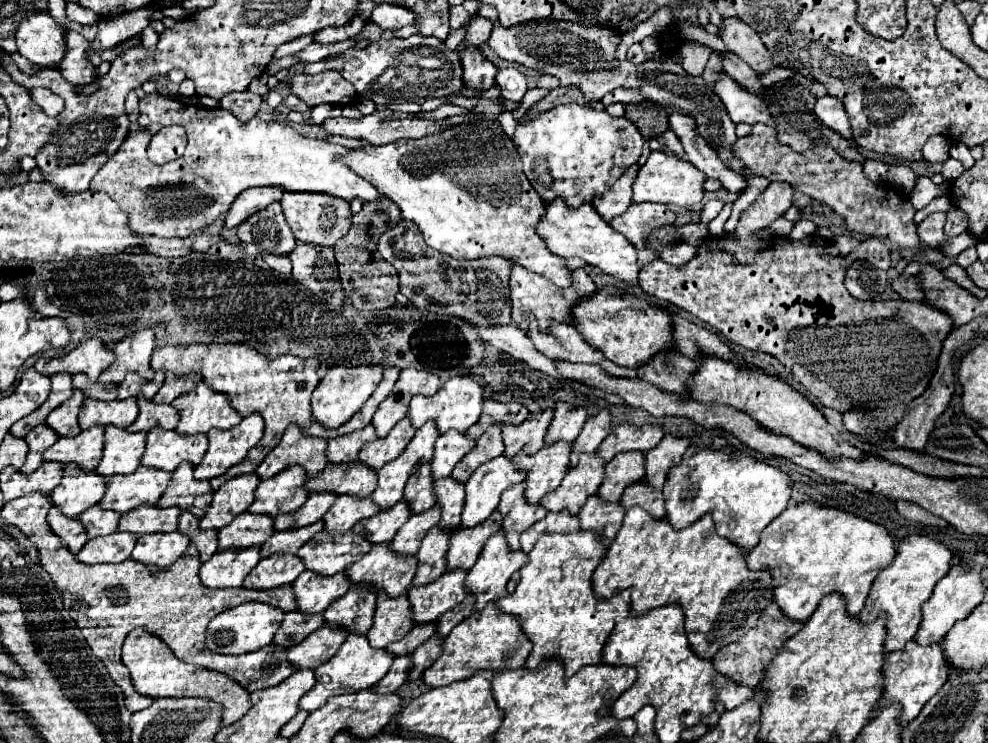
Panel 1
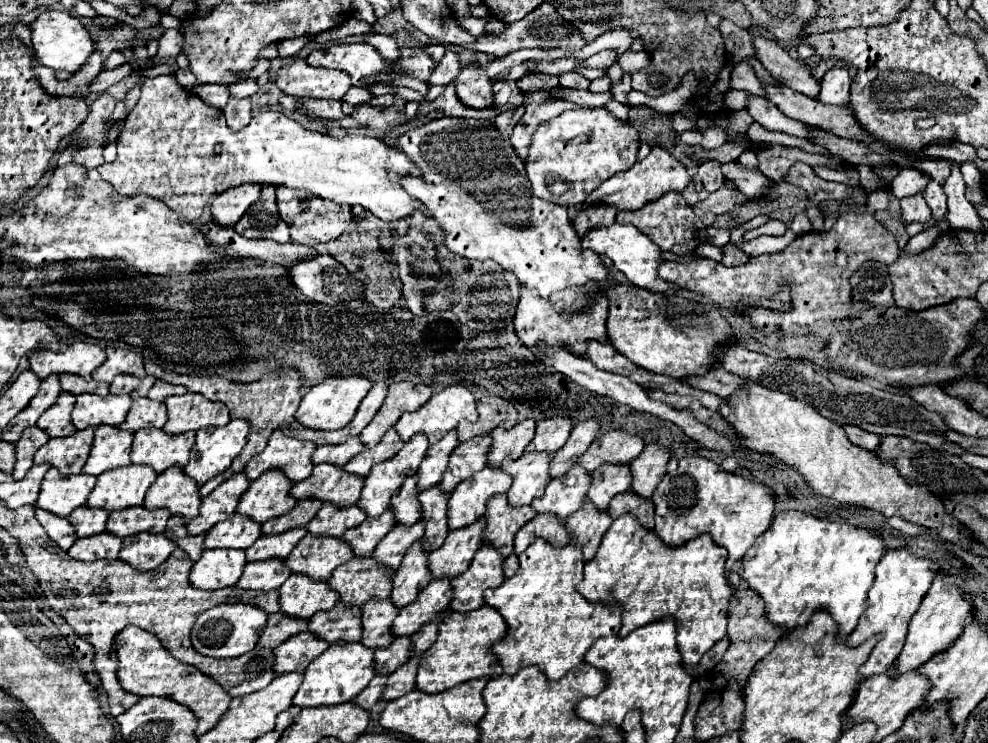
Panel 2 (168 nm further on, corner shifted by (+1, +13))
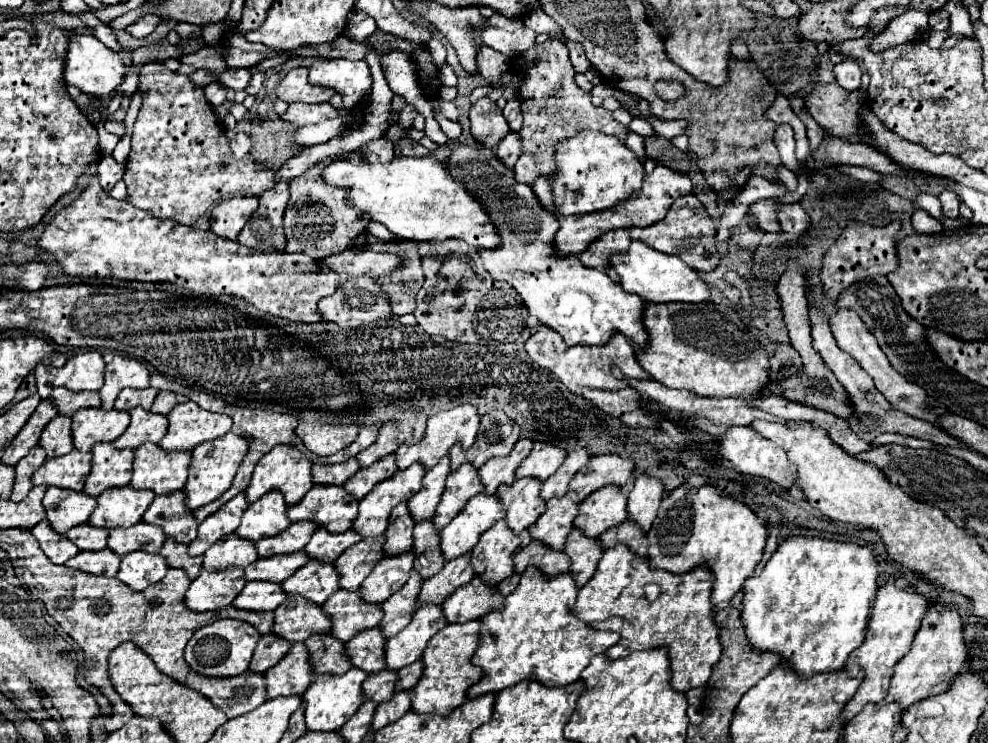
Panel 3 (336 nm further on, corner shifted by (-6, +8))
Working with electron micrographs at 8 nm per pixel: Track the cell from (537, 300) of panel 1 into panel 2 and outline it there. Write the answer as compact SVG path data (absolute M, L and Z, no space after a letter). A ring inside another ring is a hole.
M521 288L521 302L517 306L517 314L515 314L515 330L519 336L519 342L527 348L537 346L539 342L543 342L545 346L555 346L555 348L569 348L573 354L583 356L587 350L587 342L589 340L597 340L597 342L607 342L607 298L605 294L595 294L595 302L587 312L567 312L567 310L555 310L555 304L561 300L565 306L571 304L571 300L577 300L579 296L583 296L579 292L579 288L571 288L571 292L555 292L555 296L551 296L551 300L543 300L539 296L539 292L529 290L529 288Z

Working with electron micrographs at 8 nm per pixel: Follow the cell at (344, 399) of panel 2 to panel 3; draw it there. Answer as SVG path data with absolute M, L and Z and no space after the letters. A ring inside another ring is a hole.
M300 421L296 435L304 445L316 455L332 455L348 447L360 431L356 423L318 423L318 421Z

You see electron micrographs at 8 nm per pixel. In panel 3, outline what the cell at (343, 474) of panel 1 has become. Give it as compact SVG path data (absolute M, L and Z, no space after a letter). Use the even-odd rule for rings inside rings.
M314 485L298 505L288 505L290 521L314 521L332 533L352 527L358 515L358 501L340 485Z

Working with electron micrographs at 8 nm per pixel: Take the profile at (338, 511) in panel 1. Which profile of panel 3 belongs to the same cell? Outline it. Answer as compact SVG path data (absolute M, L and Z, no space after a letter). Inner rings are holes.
M316 529L304 551L312 559L334 561L344 549L352 547L360 539L360 533L354 533L354 529L348 529L346 533L326 533L326 529Z

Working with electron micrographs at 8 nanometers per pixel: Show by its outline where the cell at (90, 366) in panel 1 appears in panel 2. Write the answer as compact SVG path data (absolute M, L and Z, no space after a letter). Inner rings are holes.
M75 342L65 352L37 350L29 356L31 370L39 380L45 380L51 374L77 374L85 380L91 380L91 372L105 362L105 352L91 342Z

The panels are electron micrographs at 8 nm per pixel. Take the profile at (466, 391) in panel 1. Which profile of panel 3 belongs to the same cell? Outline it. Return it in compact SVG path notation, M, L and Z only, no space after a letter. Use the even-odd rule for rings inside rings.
M462 403L462 405L456 405L456 407L448 409L448 411L440 411L440 413L432 415L432 417L428 419L428 427L426 427L426 433L424 433L422 441L418 441L416 445L404 445L404 443L402 443L402 445L398 447L398 451L396 451L398 467L400 467L400 469L406 469L408 465L416 463L416 461L424 463L426 467L432 467L432 465L436 465L436 461L438 461L440 457L444 457L444 455L450 451L450 447L452 447L456 441L460 441L462 447L468 449L468 447L474 443L474 439L476 439L478 433L480 433L480 415L478 415L478 411L476 411L474 405Z

